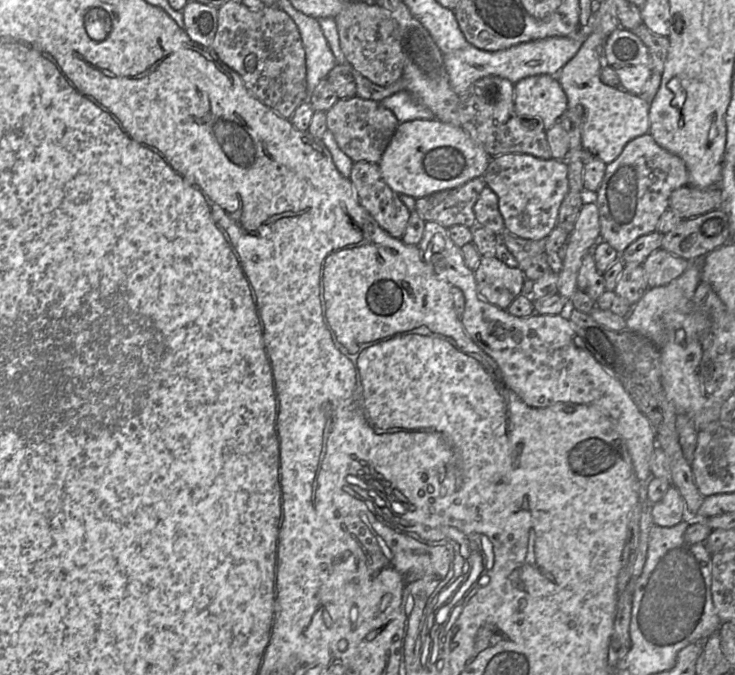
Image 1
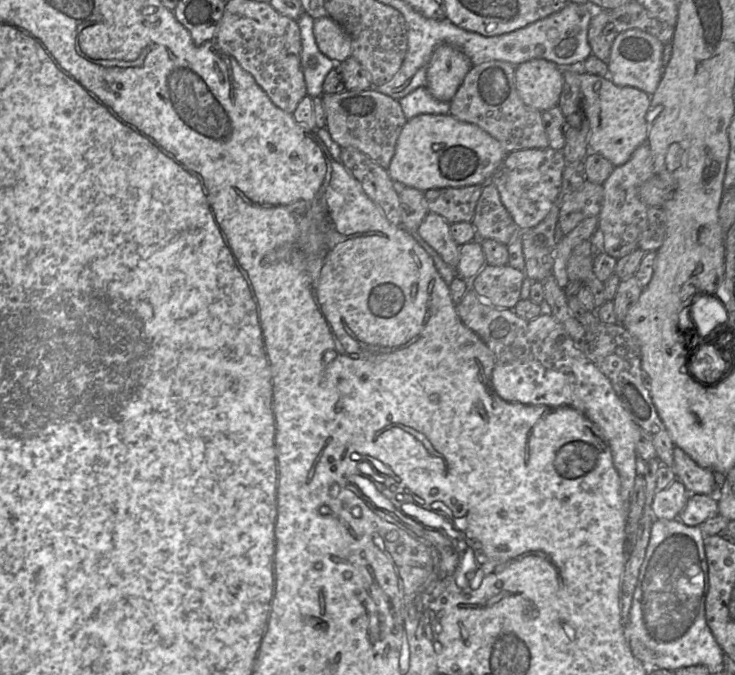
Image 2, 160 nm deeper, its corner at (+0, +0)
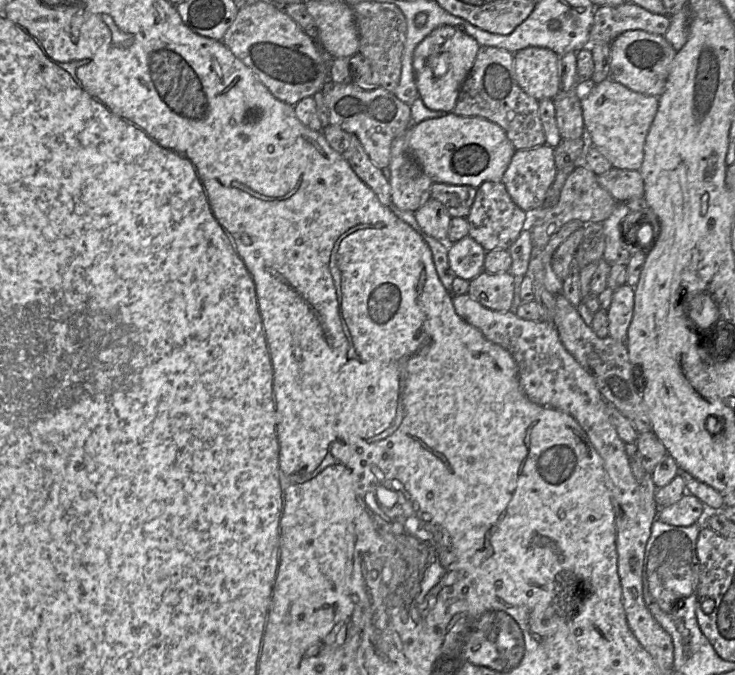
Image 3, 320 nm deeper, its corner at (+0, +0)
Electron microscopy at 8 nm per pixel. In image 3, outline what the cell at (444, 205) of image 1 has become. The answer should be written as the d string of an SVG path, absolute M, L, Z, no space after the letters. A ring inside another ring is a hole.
M434 182L431 197L441 202L451 217L467 217L477 188L470 185L451 185Z

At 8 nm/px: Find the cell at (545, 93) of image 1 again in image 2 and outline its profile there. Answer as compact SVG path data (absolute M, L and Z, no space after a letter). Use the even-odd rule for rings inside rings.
M544 59L530 60L516 66L515 83L522 101L544 112L559 103L563 88L563 68Z

